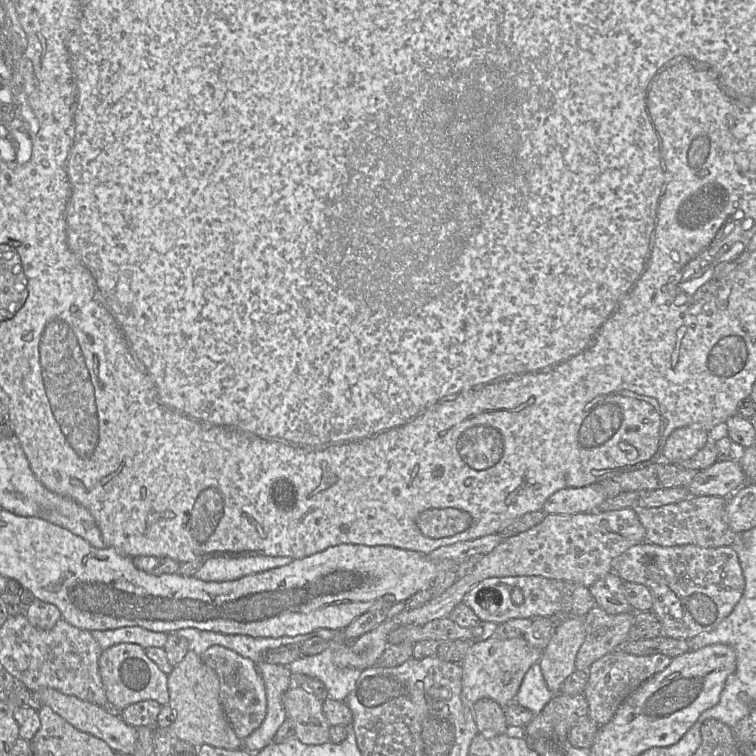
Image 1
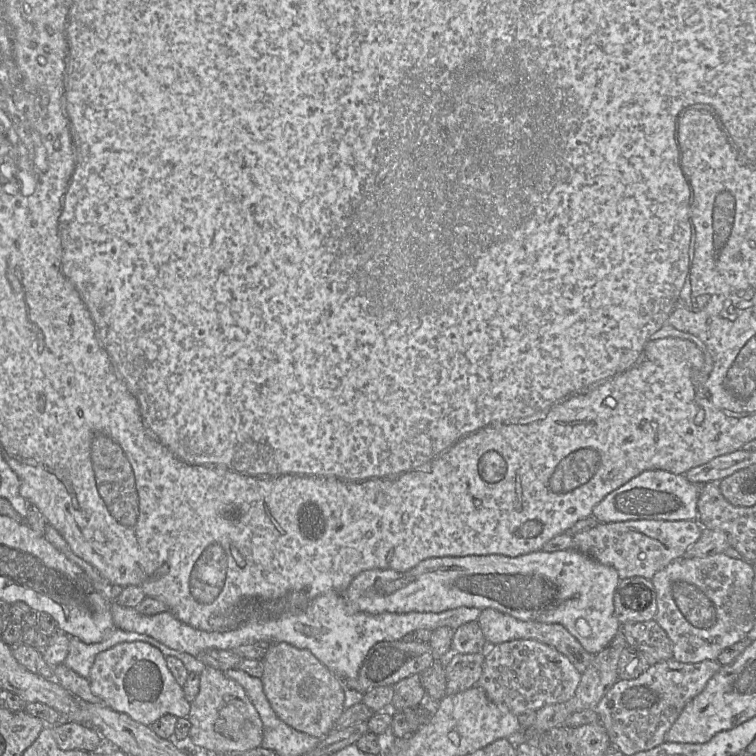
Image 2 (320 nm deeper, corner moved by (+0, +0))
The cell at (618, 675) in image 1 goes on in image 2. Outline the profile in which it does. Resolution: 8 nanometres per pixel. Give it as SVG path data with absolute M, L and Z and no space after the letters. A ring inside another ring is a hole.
M672 658L650 665L635 679L618 679L594 708L611 744L624 755L633 755L666 742L666 733L684 707L703 691L720 668L716 660L683 663Z

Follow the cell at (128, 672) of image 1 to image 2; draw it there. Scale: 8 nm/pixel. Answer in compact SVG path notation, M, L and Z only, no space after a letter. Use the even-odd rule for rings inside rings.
M122 642L98 653L90 670L89 682L92 693L99 697L104 705L114 711L127 714L133 720L146 726L150 726L166 714L177 718L187 718L190 711L190 703L169 670L166 656L147 642Z

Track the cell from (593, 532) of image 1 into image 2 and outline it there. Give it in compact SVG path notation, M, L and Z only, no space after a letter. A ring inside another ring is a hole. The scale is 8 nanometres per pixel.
M638 519L598 523L573 536L573 549L603 565L614 567L620 580L640 576L651 581L657 572L683 557L687 549L700 538L702 530L698 520Z

